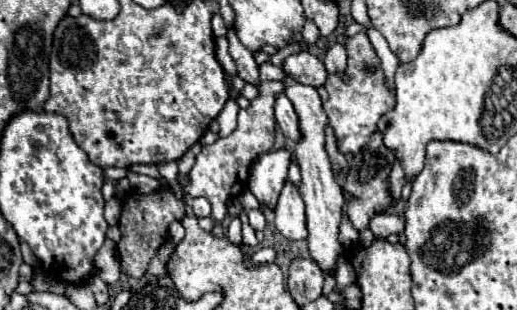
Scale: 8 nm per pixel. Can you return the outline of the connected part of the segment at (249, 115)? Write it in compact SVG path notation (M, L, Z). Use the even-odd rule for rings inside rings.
M258 83L260 95L250 103L248 109L242 109L238 115L238 127L232 135L218 139L212 145L204 145L202 151L196 157L196 163L192 167L190 185L184 187L184 193L192 197L206 197L210 201L212 212L210 217L214 222L211 233L216 237L225 235L222 221L226 217L226 201L242 193L244 183L248 181L248 169L254 159L258 159L262 153L270 151L274 145L274 131L276 131L276 119L274 119L274 101L278 93L284 93L282 83Z

